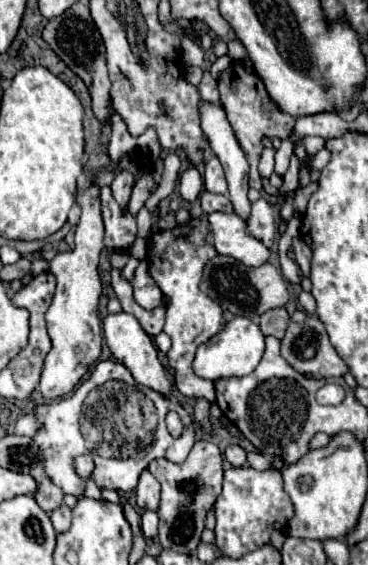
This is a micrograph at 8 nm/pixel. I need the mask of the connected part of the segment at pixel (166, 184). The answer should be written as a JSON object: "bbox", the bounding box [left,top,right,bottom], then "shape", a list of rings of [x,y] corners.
{"bbox":[145,153,179,213],"shape":[[[171,153],[171,155],[167,155],[167,159],[163,161],[161,181],[159,181],[159,185],[157,185],[155,193],[153,193],[153,195],[147,199],[145,207],[147,207],[147,209],[153,213],[153,209],[157,207],[157,203],[159,203],[161,199],[169,197],[169,195],[175,191],[177,181],[179,181],[179,157],[177,157],[175,153]]]}

